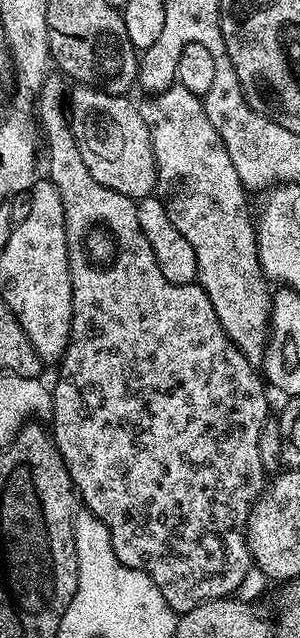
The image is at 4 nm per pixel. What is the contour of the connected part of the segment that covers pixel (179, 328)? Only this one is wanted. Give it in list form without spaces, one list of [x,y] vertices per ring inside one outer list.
[[[49,74],[44,88],[38,92],[38,123],[42,128],[43,142],[44,139],[48,142],[46,175],[58,189],[58,197],[62,197],[68,272],[72,278],[72,328],[66,353],[58,364],[60,376],[56,379],[56,387],[51,388],[50,431],[55,438],[56,448],[62,453],[73,488],[78,492],[79,502],[90,513],[94,513],[102,525],[106,525],[118,561],[130,569],[147,571],[154,585],[158,585],[162,597],[166,597],[166,605],[170,605],[172,611],[183,613],[206,601],[235,596],[248,570],[253,570],[247,529],[252,507],[266,486],[266,472],[262,469],[262,461],[258,461],[258,437],[262,437],[262,425],[270,418],[268,395],[264,392],[266,383],[254,364],[246,361],[230,337],[226,337],[218,321],[218,313],[214,313],[214,305],[210,305],[210,297],[206,297],[204,290],[196,283],[174,285],[162,277],[162,269],[158,269],[158,261],[154,261],[154,249],[150,249],[150,241],[146,241],[138,225],[137,200],[122,193],[114,193],[114,189],[106,189],[106,185],[98,185],[98,181],[90,177],[90,169],[86,169],[86,161],[82,161],[82,153],[70,126],[70,111],[66,106],[66,87],[64,91],[63,82],[65,80],[59,74]]]

